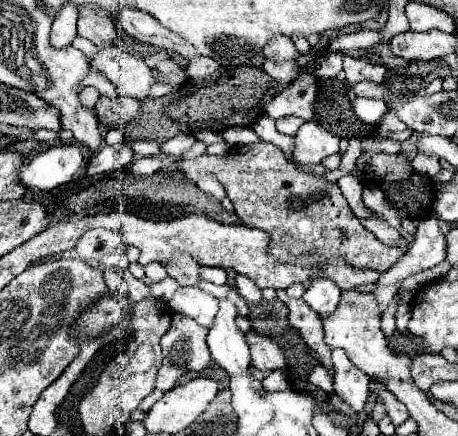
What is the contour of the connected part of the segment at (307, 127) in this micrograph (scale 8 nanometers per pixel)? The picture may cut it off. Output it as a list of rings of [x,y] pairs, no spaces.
[[[318,121],[304,123],[294,139],[294,159],[302,165],[318,165],[324,157],[340,151],[340,137],[324,129]]]

